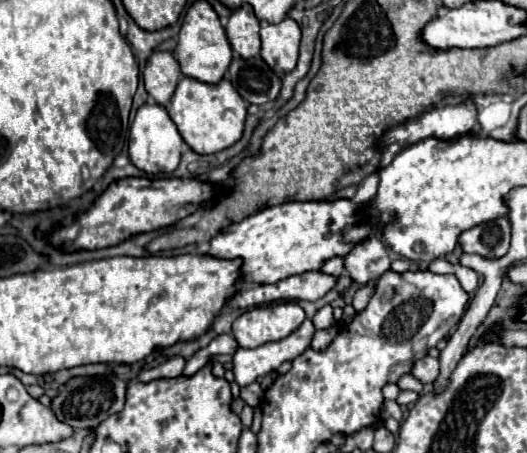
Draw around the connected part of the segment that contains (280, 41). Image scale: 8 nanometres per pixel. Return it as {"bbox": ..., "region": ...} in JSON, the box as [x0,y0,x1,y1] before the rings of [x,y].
{"bbox":[261,19,301,75],"region":[[[285,19],[277,25],[261,27],[261,57],[275,69],[277,75],[285,75],[295,69],[299,57],[301,29],[293,19]]]}

